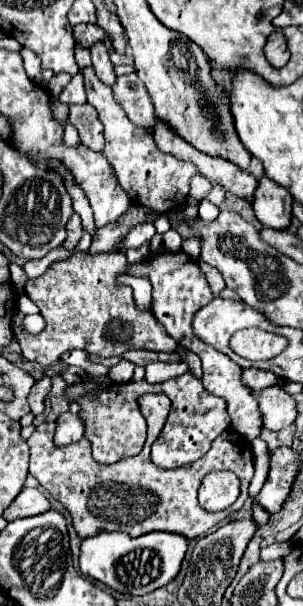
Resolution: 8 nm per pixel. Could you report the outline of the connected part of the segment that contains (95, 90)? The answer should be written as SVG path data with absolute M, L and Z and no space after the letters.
M91 68L81 70L85 78L85 90L87 90L87 102L97 110L99 120L105 126L105 148L101 154L105 154L107 162L113 166L119 186L129 194L129 198L157 214L167 214L173 208L179 210L185 206L189 196L189 184L191 178L197 174L197 168L191 162L181 162L173 158L171 154L163 154L157 150L153 136L141 128L135 126L123 108L115 102L113 92L109 86L105 86Z

